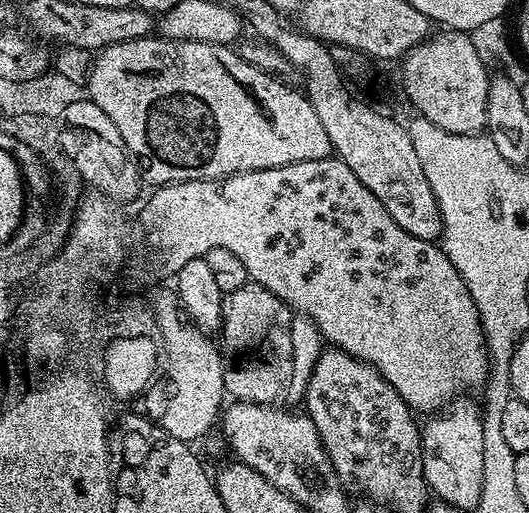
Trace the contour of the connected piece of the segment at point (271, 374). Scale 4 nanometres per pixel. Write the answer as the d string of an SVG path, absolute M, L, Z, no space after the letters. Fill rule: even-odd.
M247 282L244 287L238 288L234 292L230 292L223 296L222 300L222 328L220 330L221 336L224 335L224 343L222 342L224 348L224 359L225 359L225 375L224 383L226 393L237 401L244 402L254 402L257 405L273 405L279 404L281 398L283 399L289 394L291 379L292 379L292 339L291 339L291 319L293 317L293 312L290 307L286 305L280 298L273 295L272 292L264 288L263 285L258 285L254 282Z

